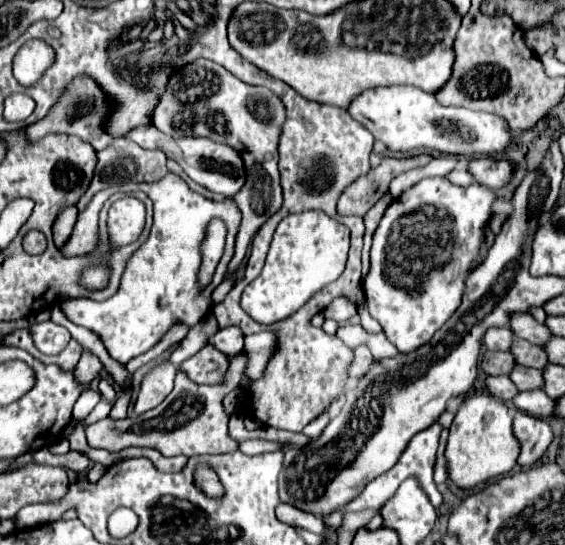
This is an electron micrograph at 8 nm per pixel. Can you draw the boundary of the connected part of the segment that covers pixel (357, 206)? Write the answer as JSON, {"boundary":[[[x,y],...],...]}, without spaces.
{"boundary":[[[415,155],[415,157],[403,157],[403,159],[385,157],[377,167],[365,173],[365,177],[359,177],[341,193],[337,203],[339,215],[365,215],[367,209],[383,193],[387,193],[387,187],[393,177],[409,169],[427,165],[427,161],[431,159],[433,159],[431,155]]]}

